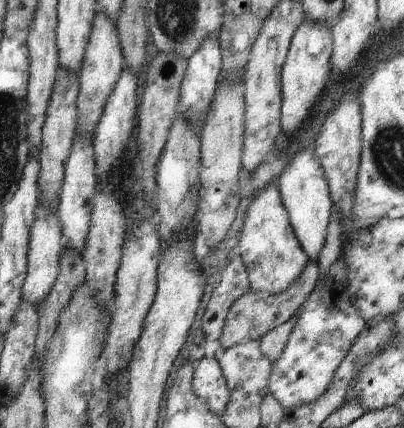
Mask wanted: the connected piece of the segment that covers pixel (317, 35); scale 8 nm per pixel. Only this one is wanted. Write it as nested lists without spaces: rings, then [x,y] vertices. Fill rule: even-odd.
[[[306,20],[294,37],[290,57],[284,69],[284,103],[282,103],[282,129],[292,135],[310,117],[316,101],[326,89],[326,81],[332,71],[332,31],[325,24]]]

